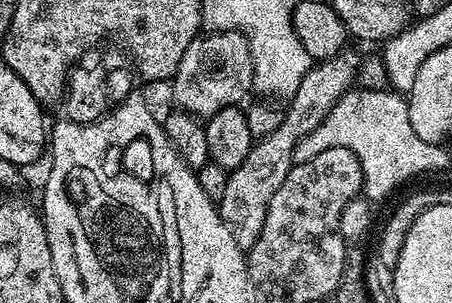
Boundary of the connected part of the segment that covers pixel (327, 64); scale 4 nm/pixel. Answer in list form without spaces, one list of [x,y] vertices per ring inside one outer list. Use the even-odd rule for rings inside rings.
[[[351,50],[339,52],[334,58],[313,63],[312,69],[300,80],[296,93],[290,98],[292,105],[287,105],[284,121],[274,134],[266,134],[266,138],[253,143],[250,154],[246,154],[246,162],[242,166],[231,169],[226,182],[226,190],[218,202],[220,216],[228,224],[234,234],[234,242],[245,250],[254,246],[258,234],[262,234],[262,226],[266,222],[266,210],[270,210],[270,198],[282,186],[286,174],[290,174],[293,166],[294,146],[310,130],[314,130],[330,114],[330,110],[357,83],[358,61]]]

